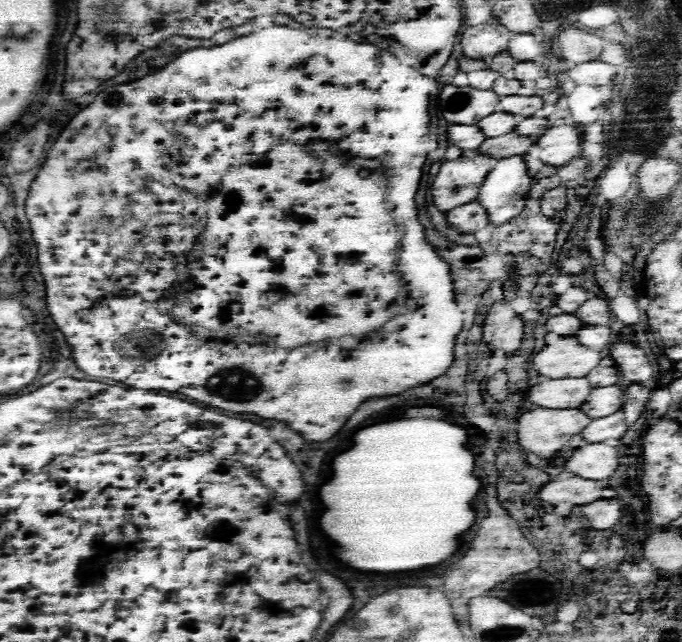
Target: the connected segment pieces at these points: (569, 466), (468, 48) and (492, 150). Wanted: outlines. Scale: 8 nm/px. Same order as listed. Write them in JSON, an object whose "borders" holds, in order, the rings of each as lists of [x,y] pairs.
{"borders":[[[[582,444],[566,460],[566,470],[588,480],[604,480],[618,466],[618,452],[606,444]]],[[[502,24],[474,26],[462,34],[462,48],[468,58],[492,62],[492,58],[504,50],[508,50],[510,38],[514,32],[504,28]]],[[[516,132],[500,136],[500,138],[488,138],[478,152],[490,154],[492,158],[508,158],[508,156],[518,156],[518,154],[532,154],[532,148],[536,148],[536,142],[532,136],[520,136]]]]}

